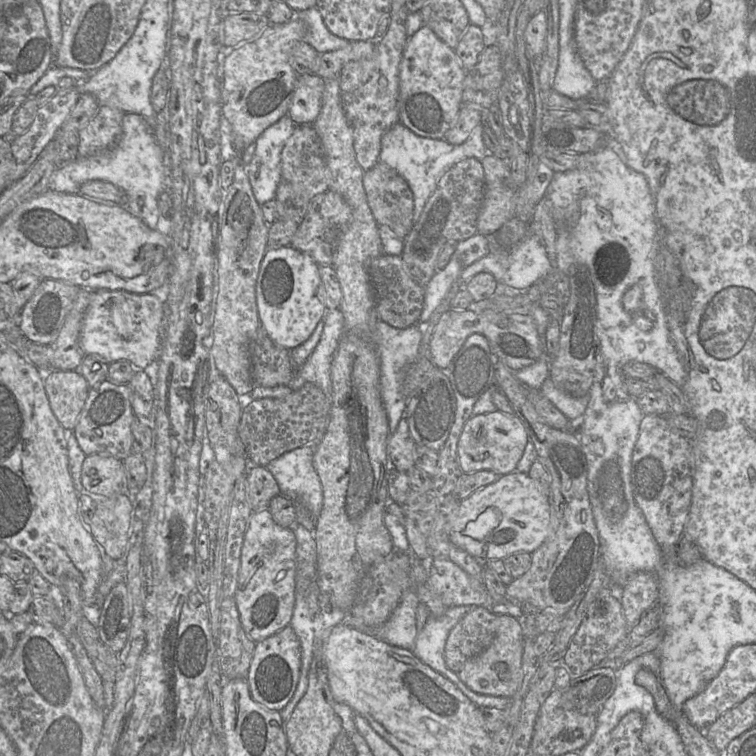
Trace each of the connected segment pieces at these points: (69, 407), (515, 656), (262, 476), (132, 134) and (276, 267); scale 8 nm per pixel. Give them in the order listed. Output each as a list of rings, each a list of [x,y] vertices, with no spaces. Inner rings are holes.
[[[50,370],[44,374],[44,388],[61,426],[74,430],[90,390],[86,379],[75,370]]]
[[[507,614],[498,615],[498,628],[493,641],[482,653],[466,661],[458,677],[474,692],[511,699],[522,681],[524,639],[520,621]]]
[[[252,465],[246,472],[246,493],[254,511],[268,509],[270,500],[280,494],[273,475],[263,466]]]
[[[125,114],[122,129],[122,134],[113,148],[94,156],[77,157],[72,162],[60,165],[52,175],[48,189],[79,194],[80,188],[85,182],[92,180],[110,182],[126,194],[124,204],[119,205],[139,218],[150,229],[156,229],[159,220],[157,198],[161,192],[169,189],[166,154],[157,143],[152,128],[141,115]]]
[[[292,246],[265,252],[257,276],[255,295],[260,326],[274,343],[289,350],[307,341],[328,311],[318,264]]]

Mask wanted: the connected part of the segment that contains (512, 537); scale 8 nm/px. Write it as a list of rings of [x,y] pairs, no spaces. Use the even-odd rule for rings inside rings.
[[[514,471],[500,476],[495,482],[461,500],[448,521],[450,541],[481,562],[504,559],[515,552],[535,551],[545,541],[550,526],[550,495],[528,473]]]

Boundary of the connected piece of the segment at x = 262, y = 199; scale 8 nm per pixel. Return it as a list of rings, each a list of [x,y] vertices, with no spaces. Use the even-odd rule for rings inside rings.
[[[288,114],[282,116],[277,122],[267,127],[255,141],[255,152],[248,165],[244,165],[245,173],[249,179],[253,195],[259,205],[275,199],[277,187],[281,177],[281,151],[291,136],[295,123]]]

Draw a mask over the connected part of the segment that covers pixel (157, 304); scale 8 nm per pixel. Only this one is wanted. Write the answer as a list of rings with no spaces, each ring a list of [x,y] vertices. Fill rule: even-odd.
[[[92,290],[79,340],[82,352],[84,355],[97,354],[108,363],[127,360],[132,366],[136,366],[134,368],[144,369],[153,360],[158,361],[165,306],[152,293],[133,294],[123,290]]]

